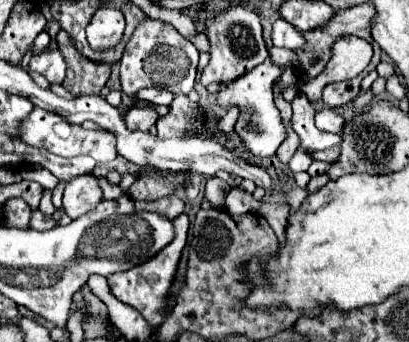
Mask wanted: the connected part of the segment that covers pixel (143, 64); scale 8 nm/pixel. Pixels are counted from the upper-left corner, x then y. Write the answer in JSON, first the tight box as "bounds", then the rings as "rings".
{"bounds":[121,20,199,96],"rings":[[[145,20],[137,26],[135,34],[125,46],[125,54],[121,58],[121,90],[127,96],[135,96],[139,88],[153,84],[167,88],[173,94],[189,94],[197,82],[197,62],[199,50],[171,24],[161,20]]]}

